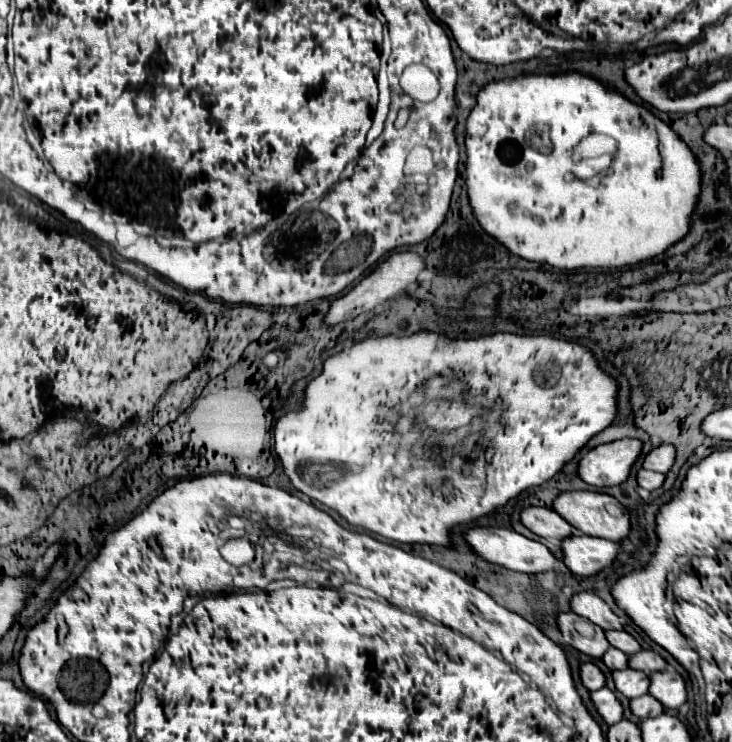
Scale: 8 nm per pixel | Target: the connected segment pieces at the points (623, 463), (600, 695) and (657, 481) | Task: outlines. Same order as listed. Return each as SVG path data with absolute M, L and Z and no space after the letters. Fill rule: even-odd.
M620 439L598 445L582 455L578 477L592 487L614 487L628 479L632 463L638 459L642 443L638 439Z
M600 689L600 691L592 691L590 693L590 701L594 703L596 711L600 713L600 717L612 725L616 721L622 719L622 705L616 699L616 695L610 689Z
M640 469L638 475L636 475L636 483L638 483L638 487L642 487L646 491L652 491L652 489L658 489L664 483L664 475L656 473L656 471Z

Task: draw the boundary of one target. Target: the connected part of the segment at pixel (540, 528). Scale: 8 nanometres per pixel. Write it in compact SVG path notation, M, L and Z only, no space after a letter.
M522 507L520 523L544 539L564 539L572 535L572 527L564 523L564 519L554 509L548 507Z

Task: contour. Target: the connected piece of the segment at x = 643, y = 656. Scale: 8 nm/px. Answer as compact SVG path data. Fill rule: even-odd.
M638 651L636 655L630 655L628 667L644 671L644 673L654 673L654 671L666 669L666 661L654 651ZM646 665L654 665L654 667L646 667Z

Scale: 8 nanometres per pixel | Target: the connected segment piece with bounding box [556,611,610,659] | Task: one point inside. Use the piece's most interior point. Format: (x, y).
(578, 632)

